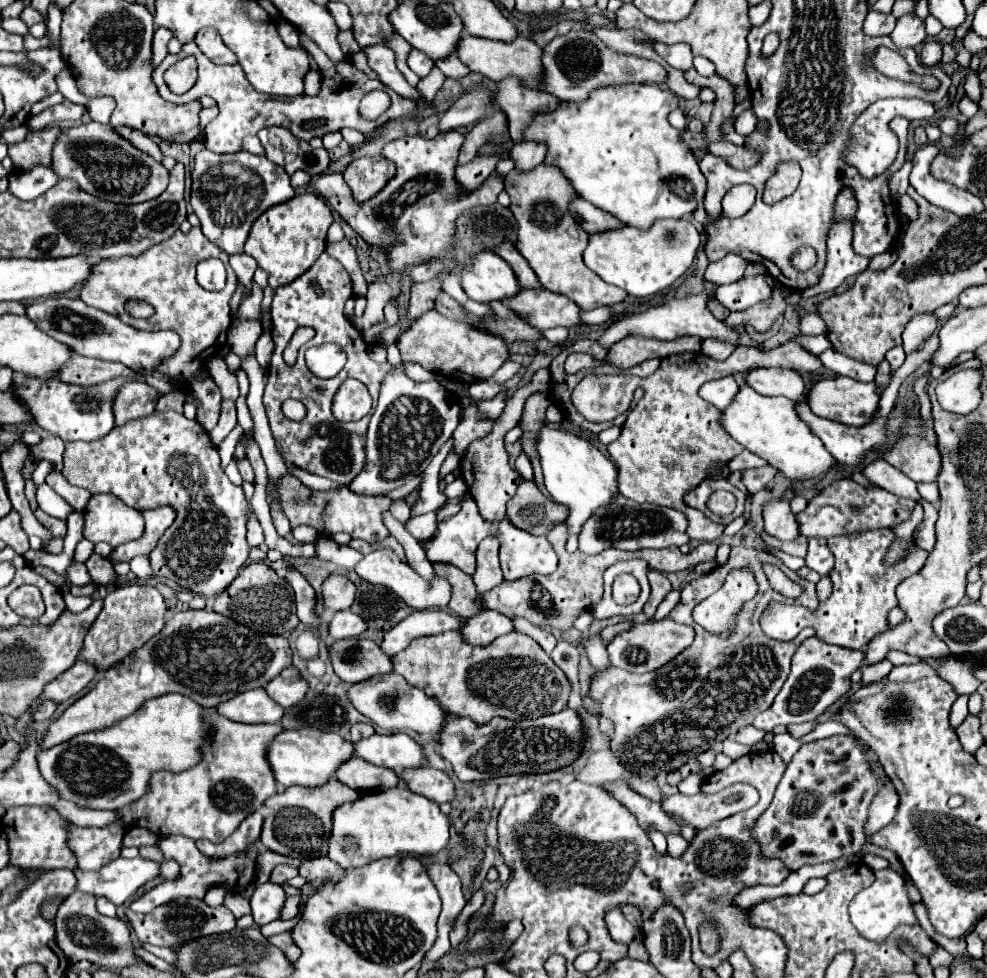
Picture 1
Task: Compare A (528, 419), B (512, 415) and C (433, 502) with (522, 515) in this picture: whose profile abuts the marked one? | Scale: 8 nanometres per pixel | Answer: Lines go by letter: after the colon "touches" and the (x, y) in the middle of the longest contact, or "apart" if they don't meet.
A: touches (538, 488)
B: touches (511, 498)
C: apart

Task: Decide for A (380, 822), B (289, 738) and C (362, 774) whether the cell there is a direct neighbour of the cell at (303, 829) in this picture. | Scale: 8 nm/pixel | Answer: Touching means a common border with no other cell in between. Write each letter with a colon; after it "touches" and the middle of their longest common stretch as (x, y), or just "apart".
A: touches (332, 819)
B: touches (311, 786)
C: touches (347, 785)

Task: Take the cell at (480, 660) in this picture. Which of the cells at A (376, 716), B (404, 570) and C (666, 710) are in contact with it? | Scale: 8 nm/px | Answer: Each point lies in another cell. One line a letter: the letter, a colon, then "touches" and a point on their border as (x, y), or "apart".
A: touches (424, 691)
B: apart
C: apart

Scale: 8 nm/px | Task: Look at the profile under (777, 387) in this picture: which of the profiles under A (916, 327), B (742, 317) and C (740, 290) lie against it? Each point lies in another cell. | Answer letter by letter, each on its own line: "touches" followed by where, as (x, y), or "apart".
A: apart
B: apart
C: apart

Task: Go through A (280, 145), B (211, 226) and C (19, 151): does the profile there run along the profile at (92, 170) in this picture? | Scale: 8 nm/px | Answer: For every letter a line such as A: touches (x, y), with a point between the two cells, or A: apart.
A: apart
B: apart
C: touches (54, 147)

